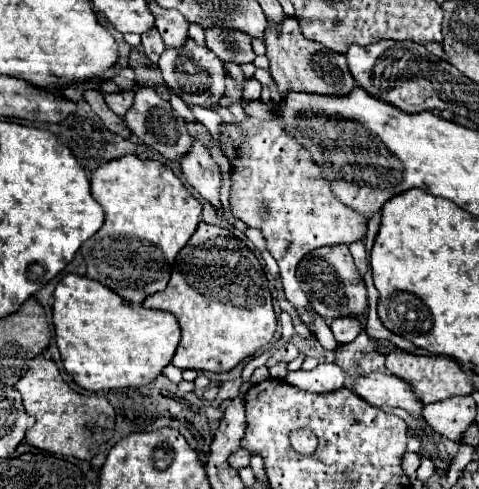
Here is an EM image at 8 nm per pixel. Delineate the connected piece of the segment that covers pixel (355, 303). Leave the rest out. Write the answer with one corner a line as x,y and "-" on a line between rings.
336,244
336,246
322,246
316,248
314,252
306,254
296,270
300,288
308,296
312,308
324,318
324,320
334,320
340,316
362,316
366,306
368,306
368,294
366,286
358,276
358,270
352,262
352,254
346,244

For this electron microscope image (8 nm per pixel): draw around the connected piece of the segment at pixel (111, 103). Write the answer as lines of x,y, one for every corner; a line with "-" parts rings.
124,90
124,92
114,92
114,94
104,94
104,100
108,104
108,108
118,114
124,116
124,112
130,108
130,104
134,102
134,90

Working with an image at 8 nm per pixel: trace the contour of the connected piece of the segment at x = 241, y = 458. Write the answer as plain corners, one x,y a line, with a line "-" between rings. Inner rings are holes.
242,448
236,450
236,452
230,456
230,466
232,466
234,470
242,470
242,468
246,468
248,464
250,464
250,454
244,452

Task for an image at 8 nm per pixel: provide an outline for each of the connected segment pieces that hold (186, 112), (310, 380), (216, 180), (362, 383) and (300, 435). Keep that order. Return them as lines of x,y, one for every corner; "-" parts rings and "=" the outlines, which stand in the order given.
170,93
169,102
172,109
188,122
196,122
196,117
187,104
175,93
=
318,364
314,370
296,370
286,376
286,382
308,392
332,392
344,386
346,372
338,364
=
192,140
192,148
186,156
180,160
180,170
188,184
214,208
220,208
220,170
212,156
208,154
208,148
200,140
=
372,372
366,376
356,378
354,392
364,398
368,404
376,408
424,408
422,400
418,400
418,394
410,384
394,374
380,374
=
312,430
292,432
292,448
298,448
302,454
312,454
316,450
316,436

